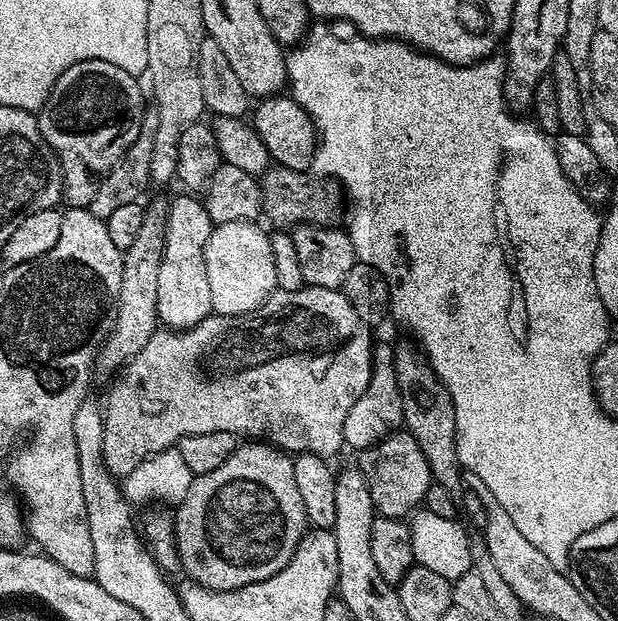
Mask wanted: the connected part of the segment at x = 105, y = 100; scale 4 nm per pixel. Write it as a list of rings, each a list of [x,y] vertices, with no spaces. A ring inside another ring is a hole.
[[[93,59],[92,61],[82,61],[81,63],[73,63],[73,67],[66,69],[57,79],[57,83],[53,87],[53,91],[49,91],[49,99],[45,99],[43,108],[39,110],[37,116],[39,119],[39,130],[45,139],[45,143],[57,155],[57,159],[61,163],[61,171],[63,172],[63,201],[72,209],[88,208],[91,200],[97,194],[98,185],[102,182],[104,176],[119,160],[125,155],[125,151],[130,147],[138,137],[141,131],[142,119],[145,112],[143,105],[143,93],[145,97],[145,89],[138,85],[136,74],[129,71],[121,71],[121,67],[117,67],[113,63],[105,63],[101,59]]]

